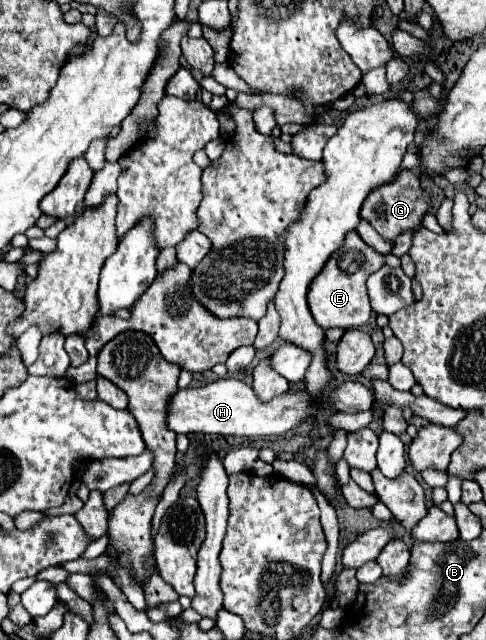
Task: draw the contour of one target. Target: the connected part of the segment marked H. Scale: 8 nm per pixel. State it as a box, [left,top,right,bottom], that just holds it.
[167,377,317,437]

